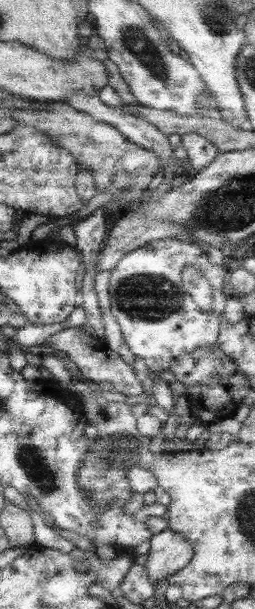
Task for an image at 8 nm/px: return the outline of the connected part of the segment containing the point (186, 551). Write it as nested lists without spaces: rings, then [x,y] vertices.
[[[166,528],[150,539],[146,572],[152,584],[162,584],[192,560],[194,549],[182,535]]]

